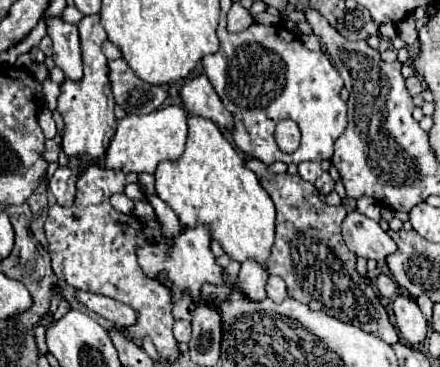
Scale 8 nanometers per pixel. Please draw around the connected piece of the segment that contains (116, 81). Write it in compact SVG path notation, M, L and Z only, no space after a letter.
M124 59L108 61L108 77L114 93L116 105L120 105L128 115L146 115L156 111L166 99L166 87L150 85L136 77Z

